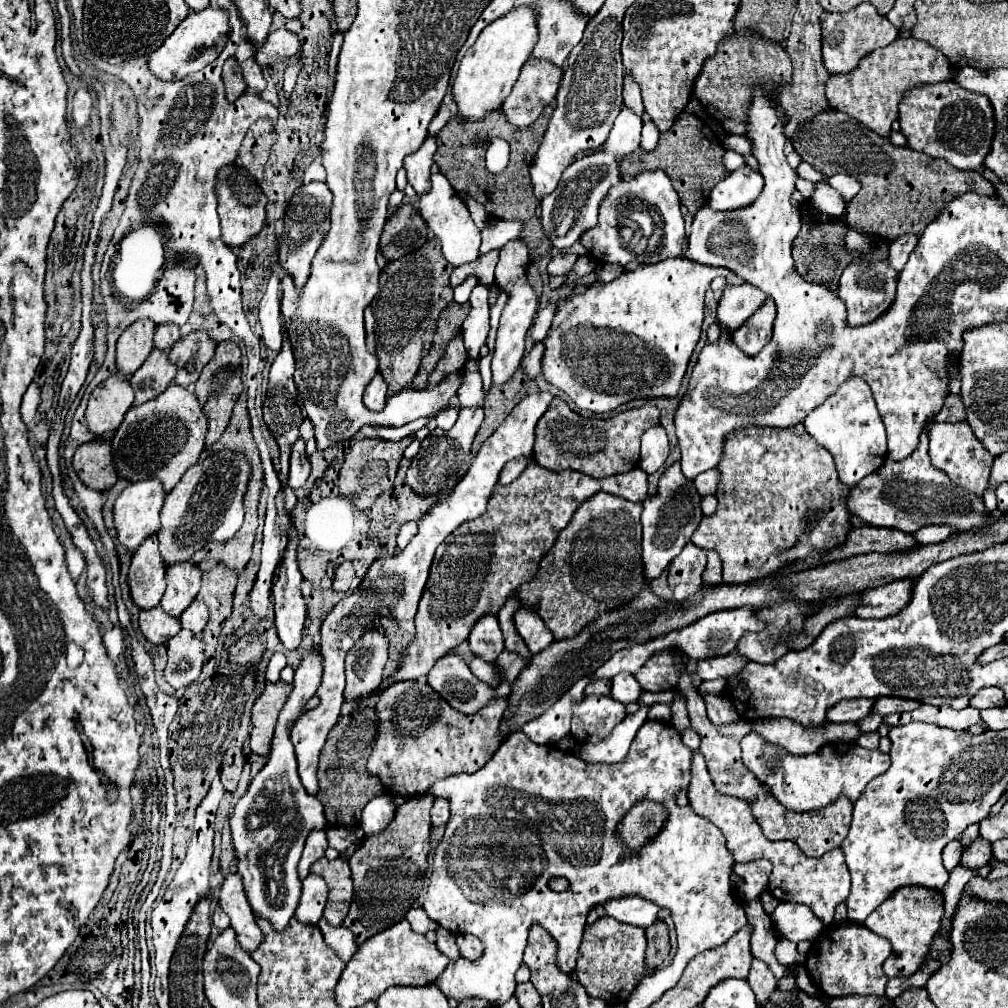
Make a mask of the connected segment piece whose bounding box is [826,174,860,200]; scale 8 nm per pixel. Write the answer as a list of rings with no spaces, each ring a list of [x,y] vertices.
[[[836,174],[836,176],[832,176],[832,178],[826,181],[830,186],[838,190],[846,200],[850,200],[852,196],[856,196],[858,188],[860,188],[858,180],[854,180],[852,176],[846,176],[846,174]]]

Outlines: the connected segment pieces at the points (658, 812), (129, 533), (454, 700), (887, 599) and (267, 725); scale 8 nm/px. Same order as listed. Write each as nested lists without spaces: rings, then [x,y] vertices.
[[[642,800],[642,804],[634,804],[630,812],[622,818],[618,826],[618,838],[630,848],[630,852],[638,852],[646,840],[654,840],[666,822],[666,808],[662,804],[654,804],[652,800]]]
[[[142,480],[142,482],[132,482],[116,500],[114,504],[114,522],[116,522],[116,532],[120,544],[124,544],[130,552],[134,552],[152,532],[158,532],[160,528],[160,510],[166,500],[166,492],[162,488],[160,480]]]
[[[446,654],[444,658],[438,658],[428,672],[426,682],[438,694],[442,694],[452,708],[464,714],[474,714],[484,704],[488,704],[488,700],[496,696],[508,696],[512,692],[510,682],[504,682],[504,686],[496,690],[486,688],[486,684],[476,680],[476,676],[458,654]]]
[[[914,578],[894,580],[894,584],[860,592],[860,606],[856,608],[856,616],[860,618],[896,616],[910,602],[912,590],[914,590]]]
[[[278,680],[276,684],[266,682],[264,692],[258,696],[252,708],[252,730],[250,730],[250,748],[258,756],[266,756],[270,750],[270,736],[274,736],[274,724],[278,722],[278,712],[288,700],[292,684]]]

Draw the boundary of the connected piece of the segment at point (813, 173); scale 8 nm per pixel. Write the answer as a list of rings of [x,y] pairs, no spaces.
[[[802,162],[802,164],[796,168],[796,172],[798,172],[800,178],[810,180],[810,182],[820,182],[820,180],[826,178],[826,176],[822,176],[822,172],[818,172],[818,170],[816,170],[812,164],[808,164],[808,162]]]

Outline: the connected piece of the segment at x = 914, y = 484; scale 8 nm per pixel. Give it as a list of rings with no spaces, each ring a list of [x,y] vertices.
[[[925,428],[920,435],[918,448],[906,460],[894,462],[888,458],[878,472],[872,472],[852,488],[848,496],[848,510],[868,526],[898,528],[902,532],[916,532],[918,528],[930,524],[950,526],[952,532],[968,532],[970,528],[984,528],[986,524],[992,524],[982,498],[962,492],[962,488],[954,486],[942,470],[932,466]]]

